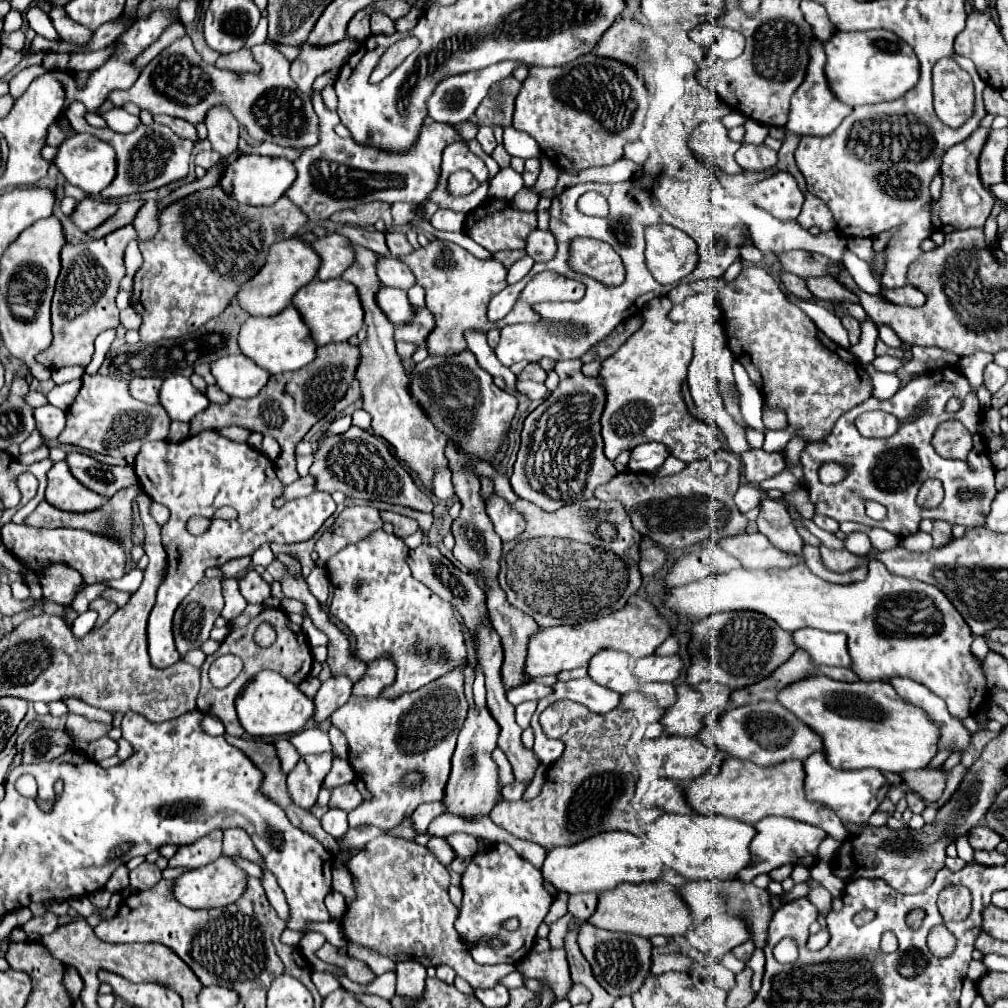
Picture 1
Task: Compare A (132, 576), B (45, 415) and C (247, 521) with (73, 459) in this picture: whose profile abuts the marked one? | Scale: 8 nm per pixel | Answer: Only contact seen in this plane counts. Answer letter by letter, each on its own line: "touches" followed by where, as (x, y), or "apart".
A: apart
B: apart
C: touches (136, 475)

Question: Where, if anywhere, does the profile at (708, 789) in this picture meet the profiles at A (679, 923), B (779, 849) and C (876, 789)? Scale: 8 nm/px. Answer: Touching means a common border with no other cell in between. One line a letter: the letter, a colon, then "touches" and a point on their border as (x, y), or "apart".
A: apart
B: touches (795, 820)
C: touches (816, 802)

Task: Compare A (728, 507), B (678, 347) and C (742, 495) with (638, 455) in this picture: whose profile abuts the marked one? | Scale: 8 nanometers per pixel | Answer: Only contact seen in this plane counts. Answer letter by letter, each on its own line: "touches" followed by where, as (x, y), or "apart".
A: touches (639, 472)
B: touches (653, 441)
C: apart

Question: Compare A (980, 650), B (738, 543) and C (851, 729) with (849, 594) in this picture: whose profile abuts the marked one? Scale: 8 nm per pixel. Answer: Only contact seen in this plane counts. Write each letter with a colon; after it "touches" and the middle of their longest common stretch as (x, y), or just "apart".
A: touches (972, 654)
B: touches (771, 567)
C: touches (873, 680)

